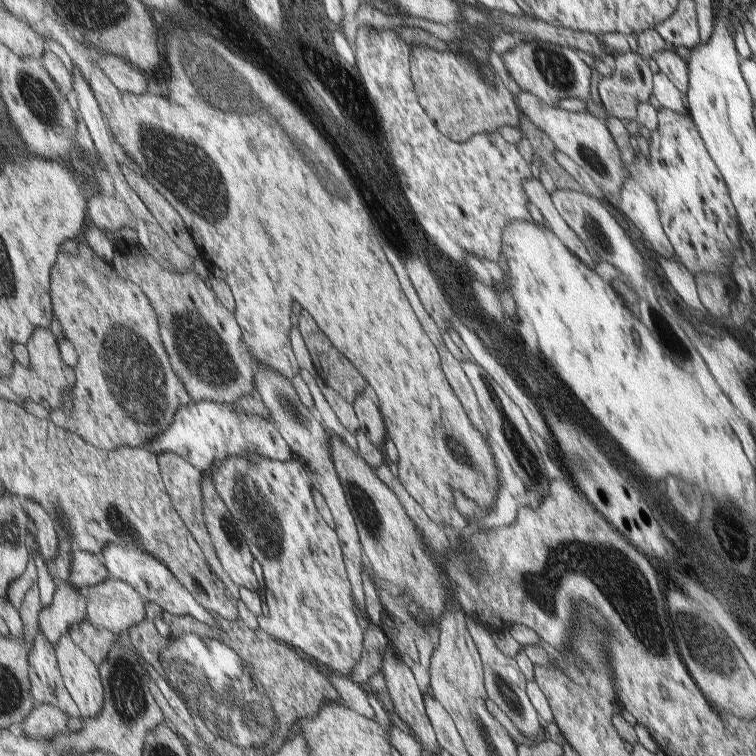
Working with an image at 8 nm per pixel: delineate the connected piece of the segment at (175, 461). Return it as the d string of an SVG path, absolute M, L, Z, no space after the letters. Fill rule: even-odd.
M167 451L166 453L160 453L157 456L157 464L160 468L161 478L165 484L166 491L172 496L173 507L176 508L177 514L181 516L185 522L185 526L189 528L193 534L193 538L201 546L201 550L205 554L205 558L209 562L209 566L216 574L220 582L224 582L224 586L228 588L228 592L232 592L234 598L240 598L238 596L238 588L236 584L232 583L230 576L226 574L224 568L220 565L218 558L216 557L210 536L207 532L207 527L203 518L203 496L201 488L202 473L200 473L194 466L191 466L184 458L177 456L174 452Z

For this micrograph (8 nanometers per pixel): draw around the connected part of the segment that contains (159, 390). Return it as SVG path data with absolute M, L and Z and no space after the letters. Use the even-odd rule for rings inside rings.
M80 240L76 251L60 251L50 278L49 296L54 316L63 327L65 339L70 340L79 353L79 362L73 365L78 383L72 391L63 392L64 406L51 412L53 420L58 426L79 433L88 443L103 450L127 445L146 447L155 433L161 433L173 422L177 409L191 402L189 392L170 364L160 337L153 300L137 283L123 277L114 264L99 258L84 240Z

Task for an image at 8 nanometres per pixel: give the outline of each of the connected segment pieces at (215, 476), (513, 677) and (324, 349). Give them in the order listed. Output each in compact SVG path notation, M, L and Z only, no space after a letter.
M259 455L231 457L222 464L216 464L209 470L210 478L217 494L223 499L234 521L240 525L248 538L256 538L256 542L248 542L250 548L256 548L254 558L264 570L264 580L270 596L278 600L278 604L286 606L286 614L290 624L284 632L276 634L278 640L306 654L333 672L350 677L352 666L360 660L362 654L362 628L358 624L358 616L354 612L353 592L350 592L348 570L344 570L342 552L338 546L337 532L334 532L320 516L314 506L310 494L310 480L304 472L305 466L296 458L290 461L274 461L261 458Z
M466 616L465 624L468 627L470 637L476 643L477 650L480 651L482 660L484 660L486 687L489 690L490 699L508 716L520 734L539 741L545 731L541 727L538 714L527 696L525 689L528 681L520 671L515 658L510 658L498 650L492 640L492 631L488 627L481 626L472 616Z
M302 310L299 317L299 330L316 373L326 385L353 404L357 394L364 393L364 380L359 370L332 345L306 310Z

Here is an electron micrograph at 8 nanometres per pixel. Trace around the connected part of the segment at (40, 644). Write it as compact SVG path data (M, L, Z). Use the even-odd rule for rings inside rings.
M42 630L35 637L30 652L30 672L33 696L38 702L56 706L70 716L82 717L81 709L72 697L61 672L57 648Z

